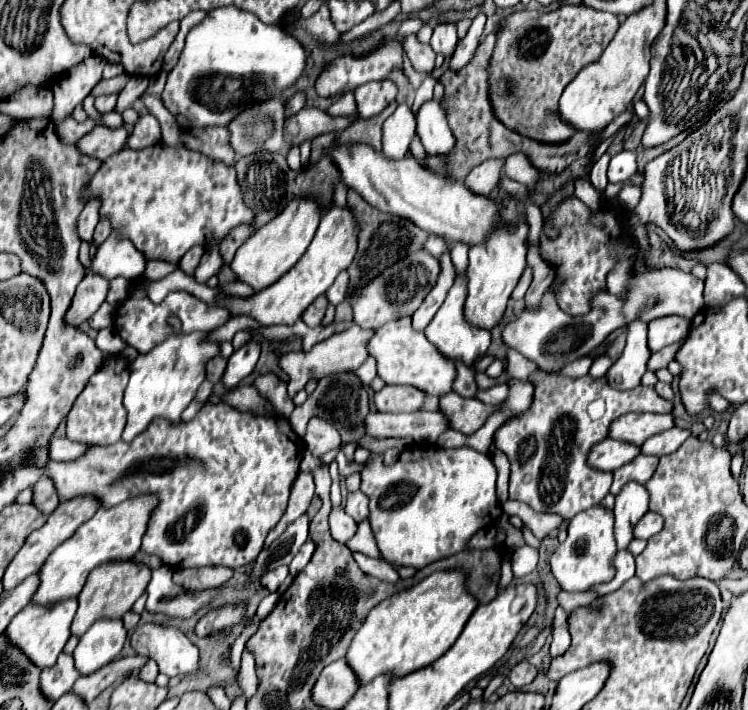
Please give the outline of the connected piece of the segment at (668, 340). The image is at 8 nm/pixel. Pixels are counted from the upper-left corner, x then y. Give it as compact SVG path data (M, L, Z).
M665 316L649 322L649 350L657 352L669 344L677 344L691 328L691 320L681 316Z

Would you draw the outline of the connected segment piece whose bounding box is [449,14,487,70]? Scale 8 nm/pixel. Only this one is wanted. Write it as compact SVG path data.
M477 14L477 18L473 20L473 24L471 24L467 36L465 36L463 40L459 40L457 50L455 50L455 54L453 54L453 58L451 58L451 64L449 64L451 70L459 70L459 68L463 68L463 66L471 60L475 48L479 46L479 36L483 34L485 20L487 20L485 14Z

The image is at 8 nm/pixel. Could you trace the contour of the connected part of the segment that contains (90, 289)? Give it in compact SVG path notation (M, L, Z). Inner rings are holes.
M87 272L85 278L81 280L81 284L77 286L71 308L69 308L67 316L65 316L65 324L79 326L81 322L89 320L89 316L95 314L97 308L103 304L107 288L109 288L107 278L103 278L103 276L95 274L95 272Z

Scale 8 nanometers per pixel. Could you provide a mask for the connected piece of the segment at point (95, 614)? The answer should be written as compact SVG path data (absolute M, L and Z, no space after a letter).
M131 560L123 564L103 564L95 568L95 572L91 572L91 576L87 578L87 584L83 586L83 592L77 596L79 608L71 624L71 634L81 638L95 620L123 618L123 614L129 612L135 600L145 592L149 576L151 576L151 570L145 564L133 564Z

